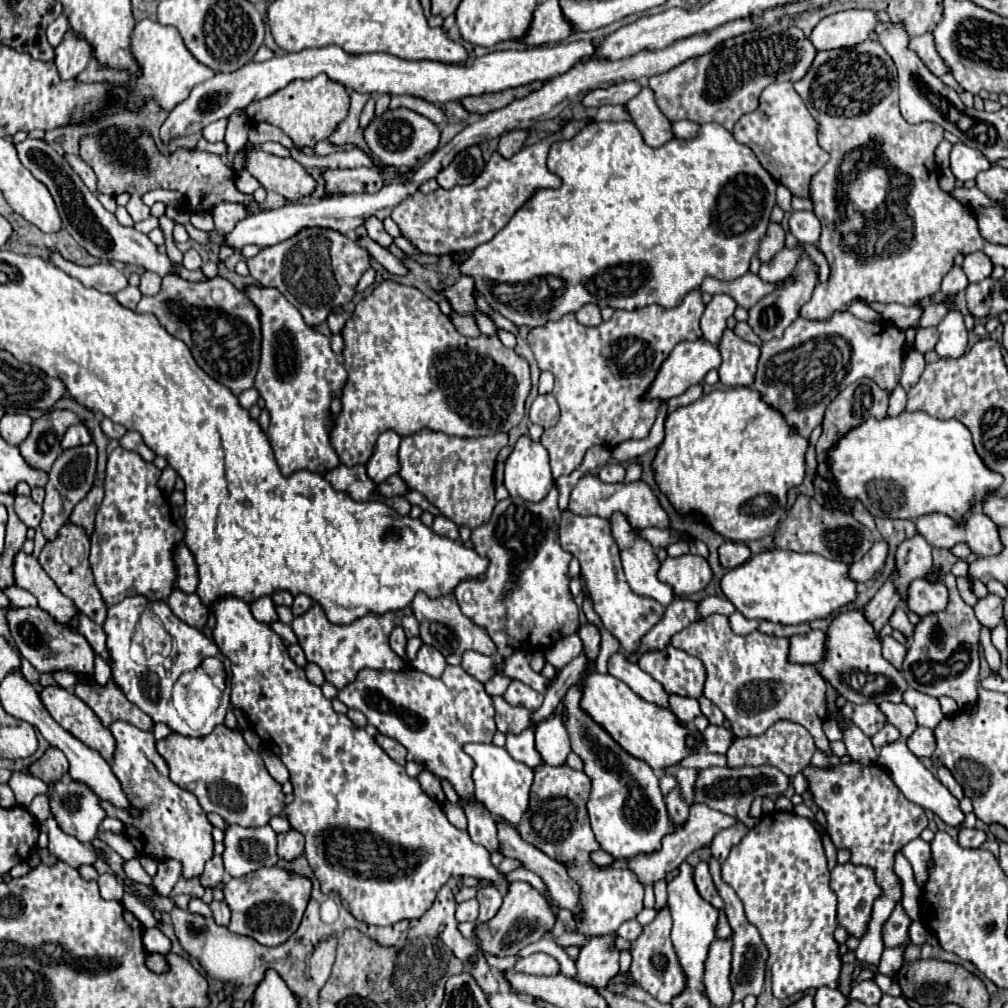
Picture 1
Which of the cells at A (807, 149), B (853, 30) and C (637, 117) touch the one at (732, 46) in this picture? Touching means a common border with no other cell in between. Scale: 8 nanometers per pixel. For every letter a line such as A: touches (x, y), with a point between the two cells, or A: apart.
A: touches (759, 98)
B: touches (812, 45)
C: touches (656, 103)

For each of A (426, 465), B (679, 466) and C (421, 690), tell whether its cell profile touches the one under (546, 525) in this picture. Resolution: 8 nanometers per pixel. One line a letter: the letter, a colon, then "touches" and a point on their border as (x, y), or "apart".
A: touches (488, 519)
B: apart
C: touches (470, 675)

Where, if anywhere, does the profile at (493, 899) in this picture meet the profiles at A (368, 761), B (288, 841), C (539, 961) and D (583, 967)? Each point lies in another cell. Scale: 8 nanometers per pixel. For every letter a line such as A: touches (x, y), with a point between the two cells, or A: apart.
A: touches (496, 888)
B: apart
C: apart
D: apart

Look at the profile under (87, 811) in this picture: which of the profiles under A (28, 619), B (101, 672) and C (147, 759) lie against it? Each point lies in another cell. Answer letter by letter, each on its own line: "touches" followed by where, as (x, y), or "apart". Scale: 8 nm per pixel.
A: apart
B: apart
C: touches (103, 808)

